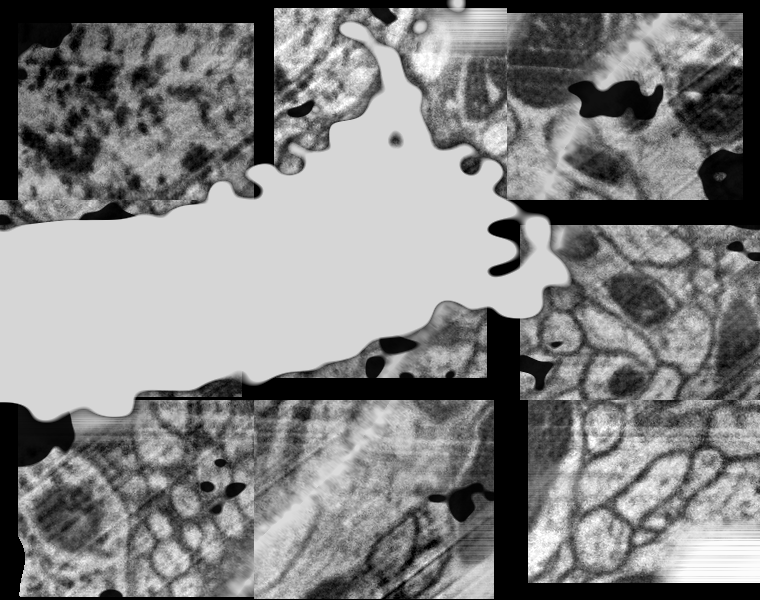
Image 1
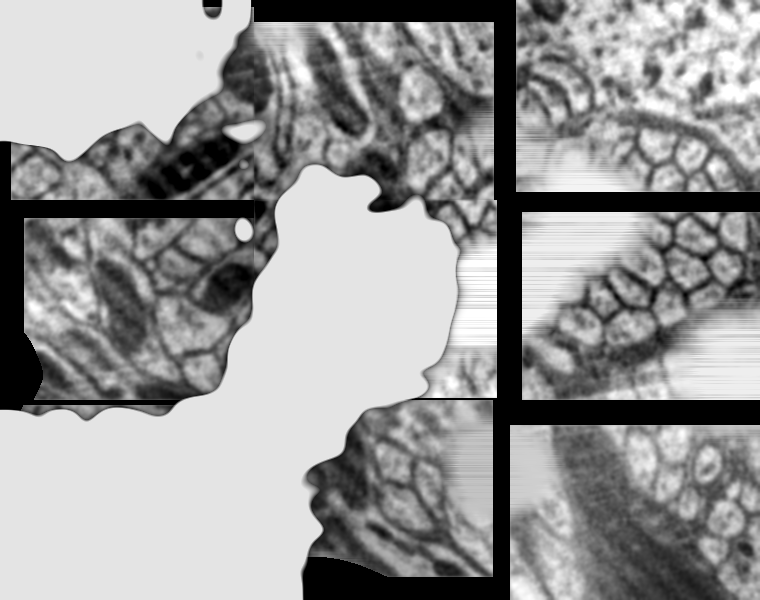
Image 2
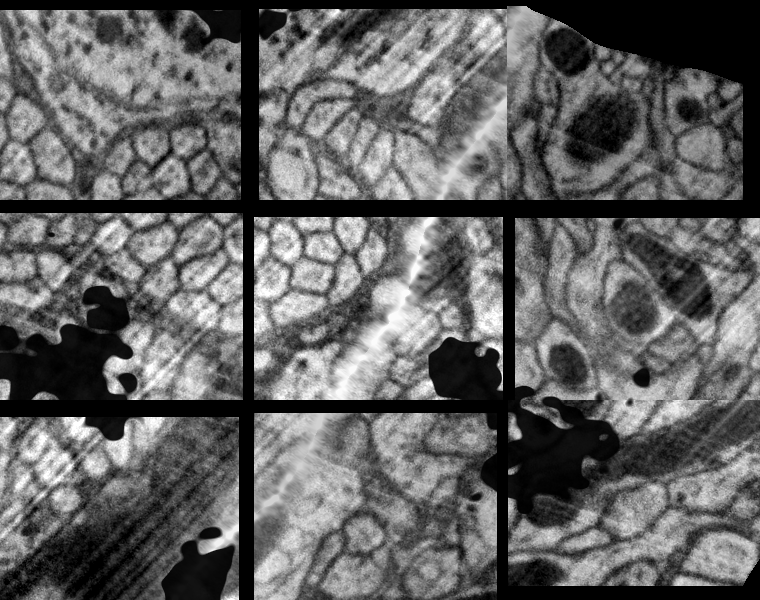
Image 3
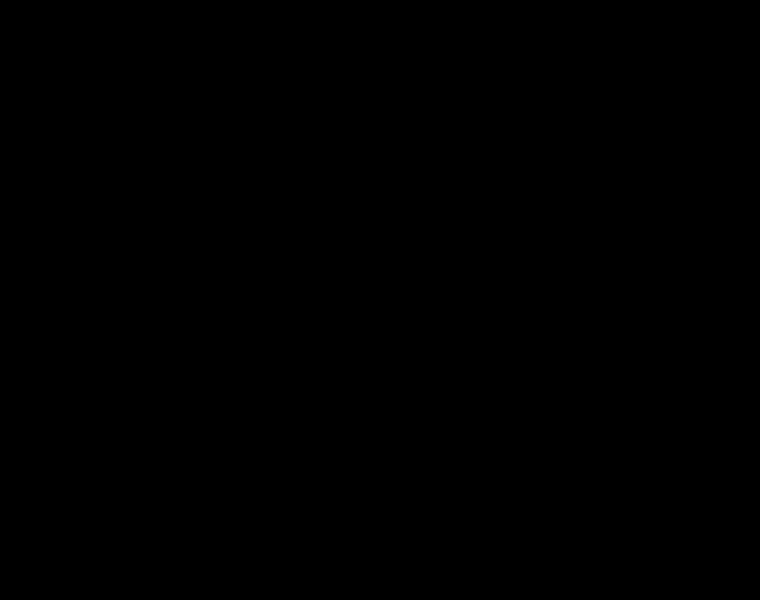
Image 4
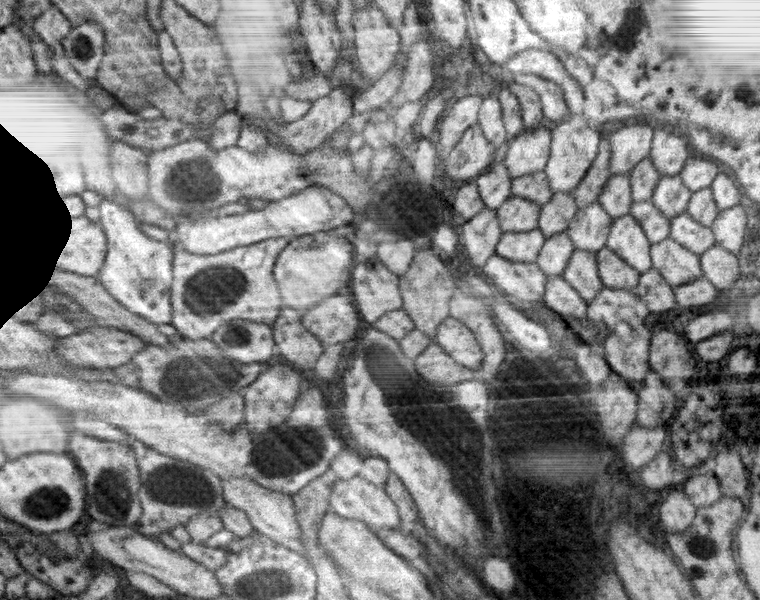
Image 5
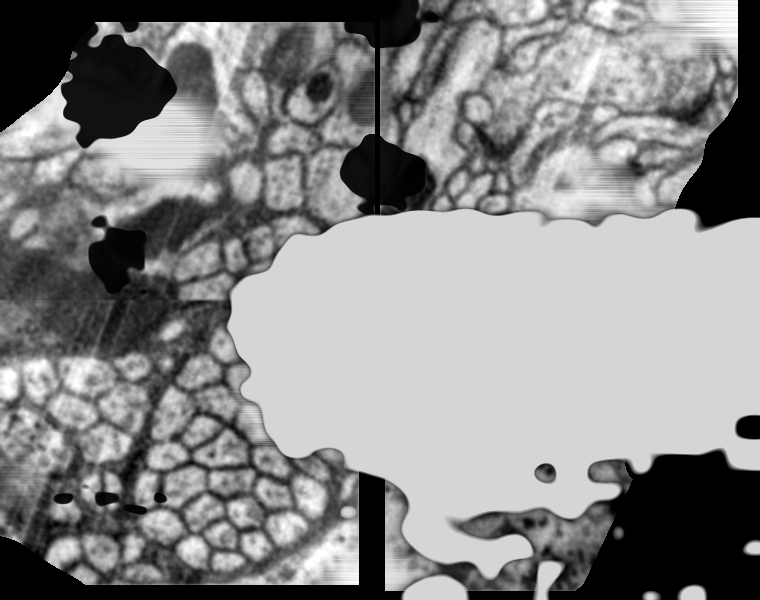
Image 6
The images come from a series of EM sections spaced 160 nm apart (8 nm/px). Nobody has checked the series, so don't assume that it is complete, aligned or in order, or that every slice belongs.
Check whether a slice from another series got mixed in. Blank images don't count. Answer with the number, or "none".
none

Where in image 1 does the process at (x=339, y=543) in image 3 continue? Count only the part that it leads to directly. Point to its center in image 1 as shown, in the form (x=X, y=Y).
(x=388, y=558)

